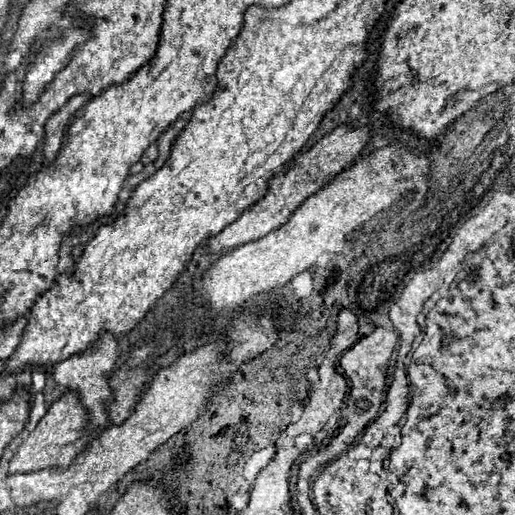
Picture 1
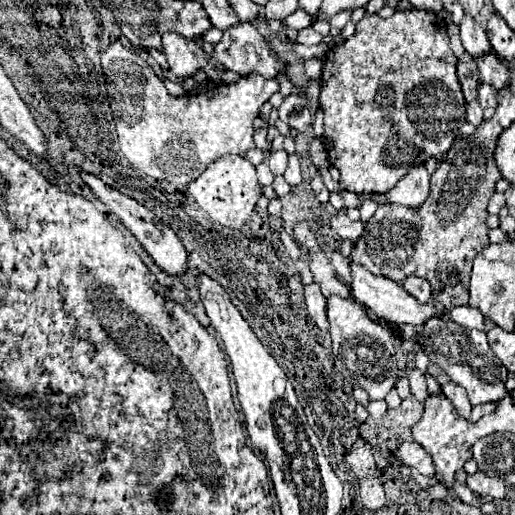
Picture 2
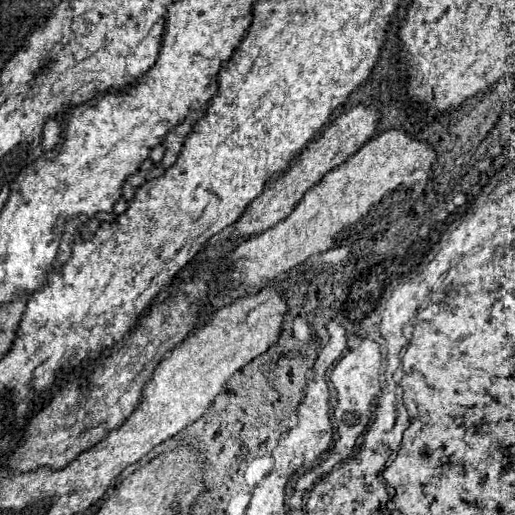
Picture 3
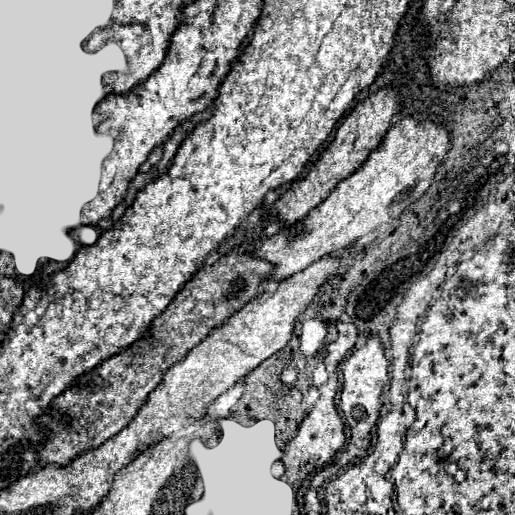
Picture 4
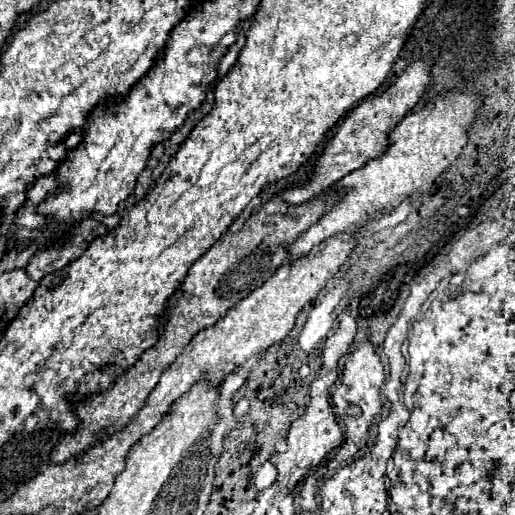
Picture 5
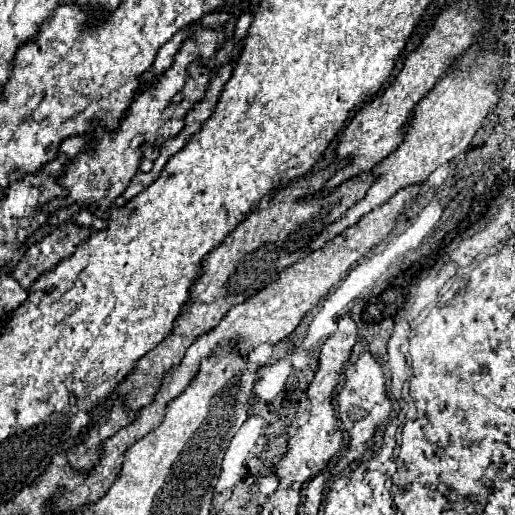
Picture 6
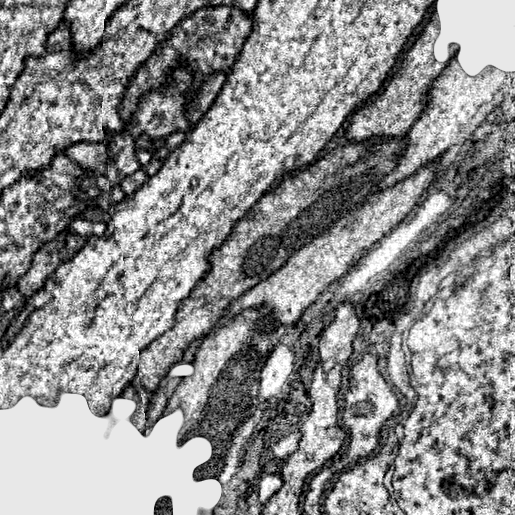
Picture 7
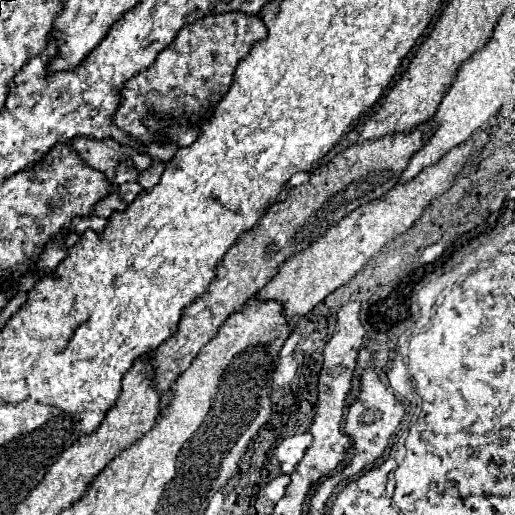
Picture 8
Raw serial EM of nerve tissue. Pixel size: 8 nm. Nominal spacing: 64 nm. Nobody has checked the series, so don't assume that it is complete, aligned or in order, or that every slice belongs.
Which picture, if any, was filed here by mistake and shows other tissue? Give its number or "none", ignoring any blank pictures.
2

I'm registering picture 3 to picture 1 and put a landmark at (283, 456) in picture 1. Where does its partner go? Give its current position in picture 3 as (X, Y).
(275, 465)

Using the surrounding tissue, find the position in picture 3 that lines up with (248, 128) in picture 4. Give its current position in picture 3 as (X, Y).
(247, 125)

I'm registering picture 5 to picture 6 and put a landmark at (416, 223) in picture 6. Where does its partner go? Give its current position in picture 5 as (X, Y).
(413, 225)

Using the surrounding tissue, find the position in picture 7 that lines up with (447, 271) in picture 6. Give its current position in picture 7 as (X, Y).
(446, 264)

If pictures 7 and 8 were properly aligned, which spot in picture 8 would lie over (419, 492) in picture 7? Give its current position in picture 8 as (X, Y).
(420, 499)

